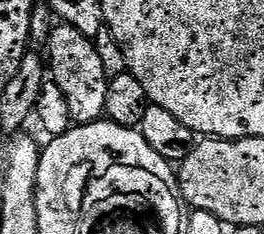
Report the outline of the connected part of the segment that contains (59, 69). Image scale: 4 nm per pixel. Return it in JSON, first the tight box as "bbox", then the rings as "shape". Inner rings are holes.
{"bbox":[47,22,111,124],"shape":[[[61,22],[58,25],[49,40],[49,56],[47,54],[52,79],[67,99],[72,121],[77,124],[96,123],[106,113],[111,77],[103,66],[103,58],[99,56],[96,43],[90,37],[84,36],[70,24]]]}

